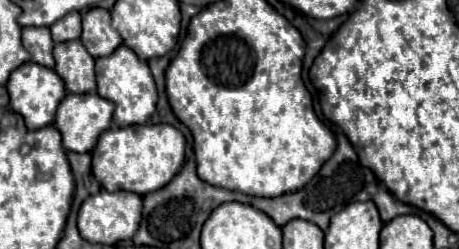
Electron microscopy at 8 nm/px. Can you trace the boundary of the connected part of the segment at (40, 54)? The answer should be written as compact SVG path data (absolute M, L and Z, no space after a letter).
M24 27L22 29L22 43L26 47L26 51L32 55L32 61L44 67L54 67L54 57L52 57L52 49L54 49L54 41L50 37L50 29L48 27Z

